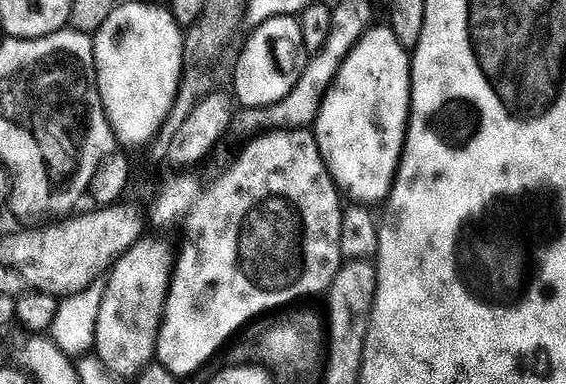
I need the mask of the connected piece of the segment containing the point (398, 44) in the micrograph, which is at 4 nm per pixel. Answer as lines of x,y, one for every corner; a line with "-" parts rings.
374,26
361,37
356,46
351,50
349,57
343,62
335,82
329,88
325,101
321,104
321,112
317,115
315,121
315,135
321,144
321,152
325,155
325,163
329,165
329,170
333,174
333,179
346,193
349,192
354,197
354,201
362,202
371,206
377,206
377,203
388,201
389,194
393,190
393,183
397,181
397,169
401,166
401,156
405,153
405,135
409,132
409,111
413,105
413,61
411,59
410,49
402,44
400,37
393,32
392,27

